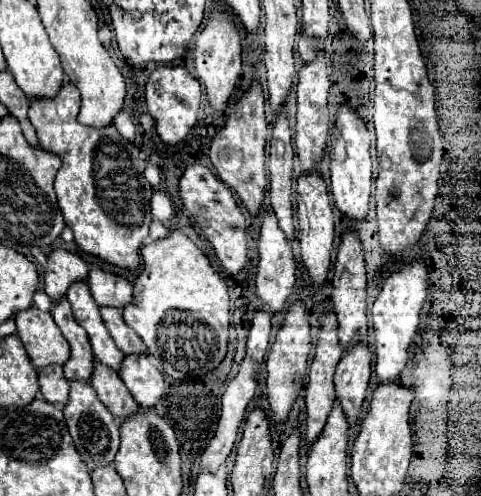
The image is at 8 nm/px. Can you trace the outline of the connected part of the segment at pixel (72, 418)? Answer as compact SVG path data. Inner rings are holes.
M69 381L69 385L71 385L69 401L63 407L63 413L65 413L65 423L69 427L73 443L81 453L81 459L87 463L89 471L93 471L95 467L111 465L119 449L119 421L115 421L109 409L99 401L89 381Z

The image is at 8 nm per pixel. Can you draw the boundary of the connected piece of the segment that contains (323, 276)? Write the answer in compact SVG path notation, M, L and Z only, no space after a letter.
M301 175L297 179L297 219L299 219L301 259L311 279L311 287L319 289L327 281L327 273L331 267L331 249L333 249L333 239L335 239L331 201L329 201L327 187L321 175Z

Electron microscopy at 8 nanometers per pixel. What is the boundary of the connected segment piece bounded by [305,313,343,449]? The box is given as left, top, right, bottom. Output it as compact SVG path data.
M329 313L321 325L319 331L319 341L315 347L315 357L309 369L309 383L307 383L307 395L305 395L305 405L307 405L307 433L305 433L305 447L309 449L317 437L321 435L325 421L333 409L333 401L335 401L335 391L333 391L333 375L335 375L335 367L343 357L343 349L339 345L337 339L337 319L333 313Z

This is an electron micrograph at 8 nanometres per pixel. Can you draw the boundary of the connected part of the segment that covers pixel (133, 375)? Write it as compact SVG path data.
M147 353L125 355L119 377L133 399L143 407L155 405L163 395L163 373L159 369L159 361Z

